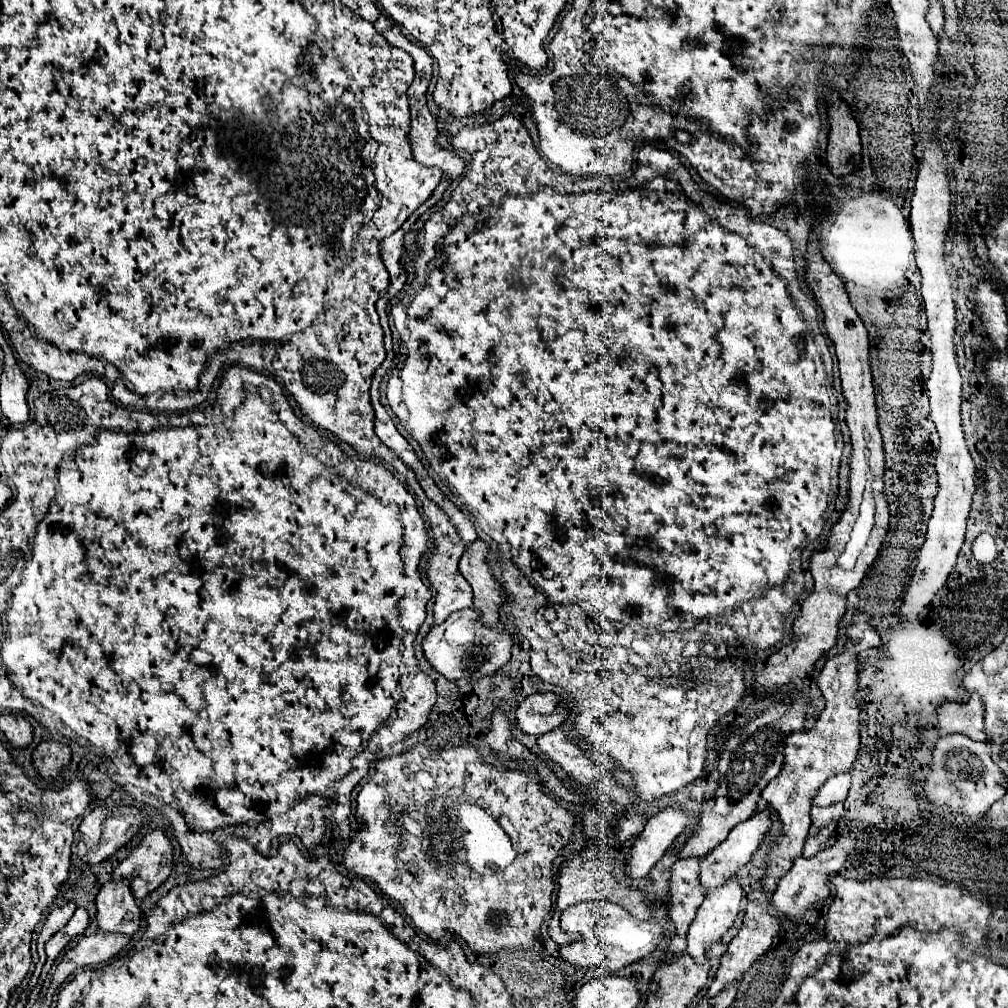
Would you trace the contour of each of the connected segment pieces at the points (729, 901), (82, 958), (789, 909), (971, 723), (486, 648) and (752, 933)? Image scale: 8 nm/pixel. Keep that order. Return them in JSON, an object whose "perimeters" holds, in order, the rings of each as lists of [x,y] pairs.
{"perimeters":[[[[729,877],[721,887],[707,893],[687,931],[687,953],[697,961],[705,961],[705,953],[713,941],[719,941],[733,925],[739,913],[743,889],[737,877]]],[[[93,933],[93,935],[83,935],[75,947],[71,947],[63,959],[59,961],[55,973],[53,973],[53,983],[61,985],[73,971],[81,969],[83,965],[97,965],[113,955],[117,955],[131,937],[123,937],[119,933]]],[[[847,831],[837,839],[837,843],[833,847],[827,847],[827,849],[819,851],[815,857],[811,857],[811,859],[805,859],[805,857],[795,859],[791,871],[777,881],[777,891],[773,893],[773,905],[779,911],[779,915],[787,915],[793,921],[799,921],[809,907],[813,907],[819,901],[825,901],[829,897],[831,877],[845,865],[849,855],[855,853],[857,843],[859,843],[857,833]]],[[[973,693],[967,703],[945,703],[937,709],[939,735],[963,733],[975,741],[985,741],[983,725],[983,701],[979,693]]],[[[475,607],[457,611],[451,617],[447,617],[447,621],[433,625],[423,641],[423,651],[425,651],[427,661],[441,675],[459,683],[475,681],[475,679],[495,673],[499,667],[503,667],[509,661],[511,647],[513,647],[511,635],[501,625],[485,627],[481,623],[479,609]]],[[[751,901],[751,903],[747,905],[745,917],[743,917],[743,927],[739,929],[739,933],[737,933],[737,935],[733,937],[733,941],[729,943],[727,953],[721,957],[719,971],[717,971],[715,981],[711,983],[711,987],[709,987],[709,991],[707,991],[707,997],[717,995],[719,989],[725,989],[725,985],[733,985],[737,979],[741,979],[743,973],[751,967],[751,963],[771,947],[771,943],[773,943],[775,935],[779,933],[779,929],[781,929],[781,919],[775,917],[775,915],[769,915],[769,913],[767,913],[767,907],[763,907],[761,903]]]]}

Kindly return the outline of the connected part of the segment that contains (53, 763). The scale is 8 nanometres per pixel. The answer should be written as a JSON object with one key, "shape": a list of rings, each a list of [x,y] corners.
{"shape":[[[41,741],[33,751],[33,765],[37,767],[39,775],[47,781],[59,781],[61,767],[71,761],[71,749],[69,745],[61,741]]]}

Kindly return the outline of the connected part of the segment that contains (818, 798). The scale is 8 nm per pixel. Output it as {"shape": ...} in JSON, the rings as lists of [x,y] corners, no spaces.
{"shape":[[[849,773],[835,775],[835,777],[831,777],[829,781],[825,781],[819,787],[817,795],[811,801],[817,807],[829,807],[829,805],[833,805],[837,801],[845,801],[847,791],[849,791],[849,785],[851,785],[851,775]]]}

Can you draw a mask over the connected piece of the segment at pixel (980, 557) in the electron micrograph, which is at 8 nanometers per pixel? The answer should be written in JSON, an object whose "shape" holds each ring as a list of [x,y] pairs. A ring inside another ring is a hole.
{"shape":[[[973,541],[973,557],[981,563],[993,561],[997,557],[997,547],[995,543],[975,543]]]}

